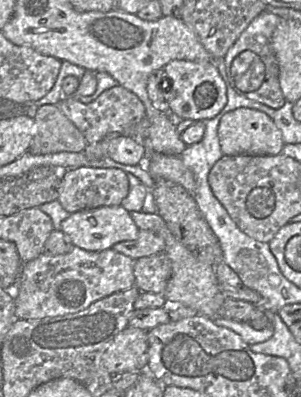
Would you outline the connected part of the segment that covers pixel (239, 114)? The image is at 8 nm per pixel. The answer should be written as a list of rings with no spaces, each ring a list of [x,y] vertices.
[[[237,108],[225,113],[218,125],[223,155],[278,155],[285,145],[274,121],[256,109]]]

